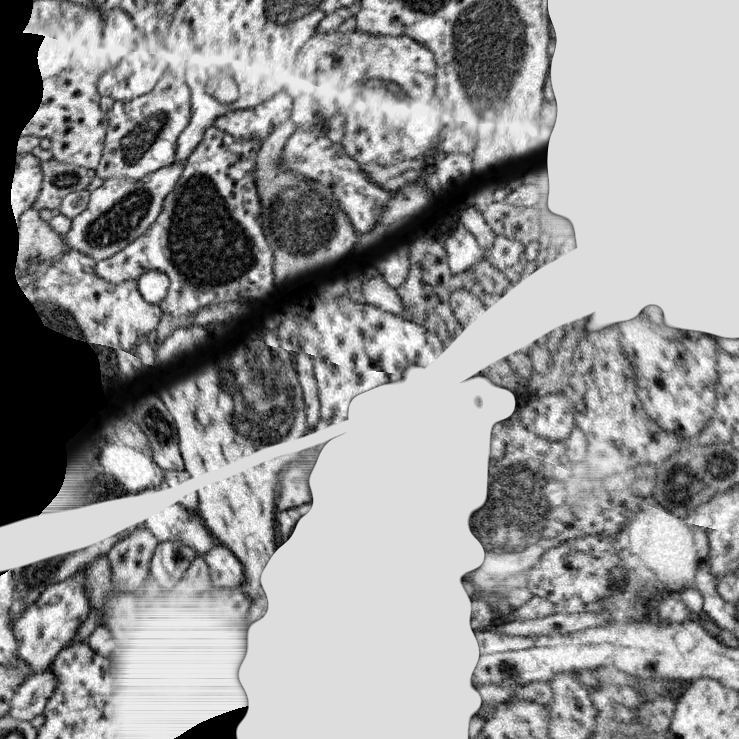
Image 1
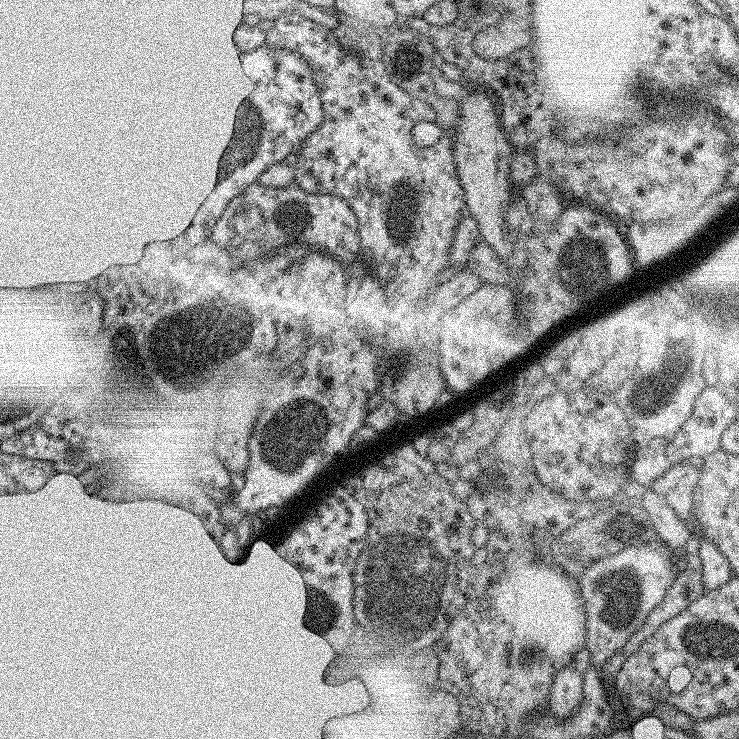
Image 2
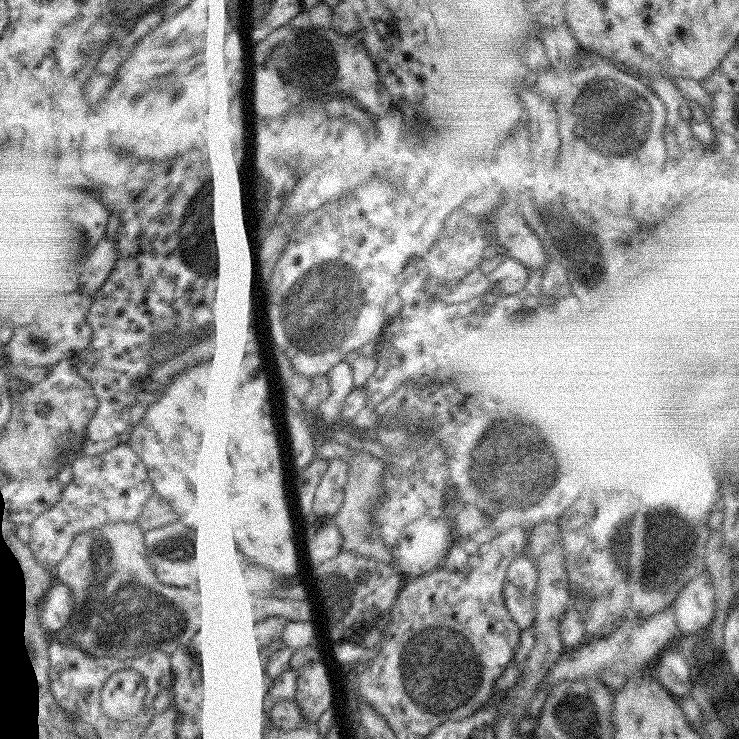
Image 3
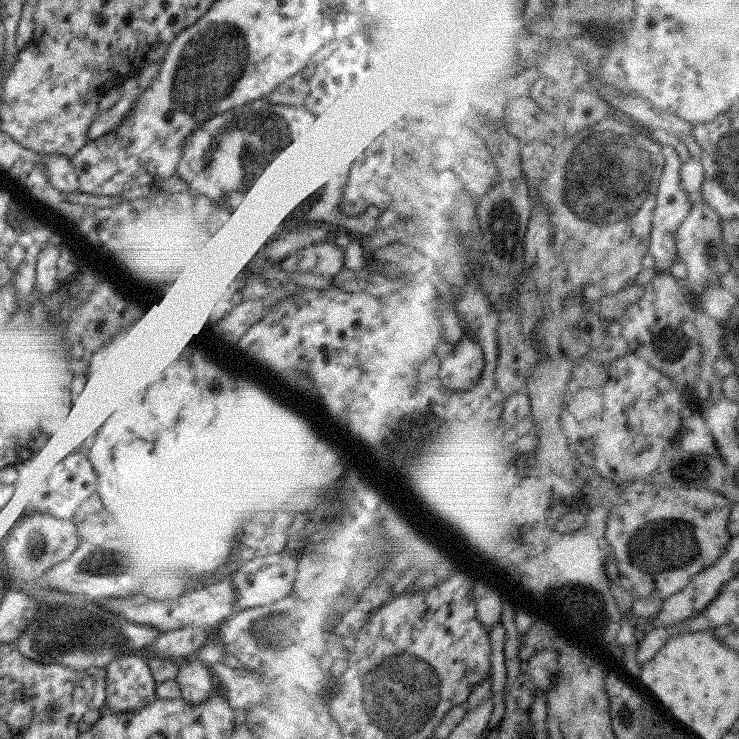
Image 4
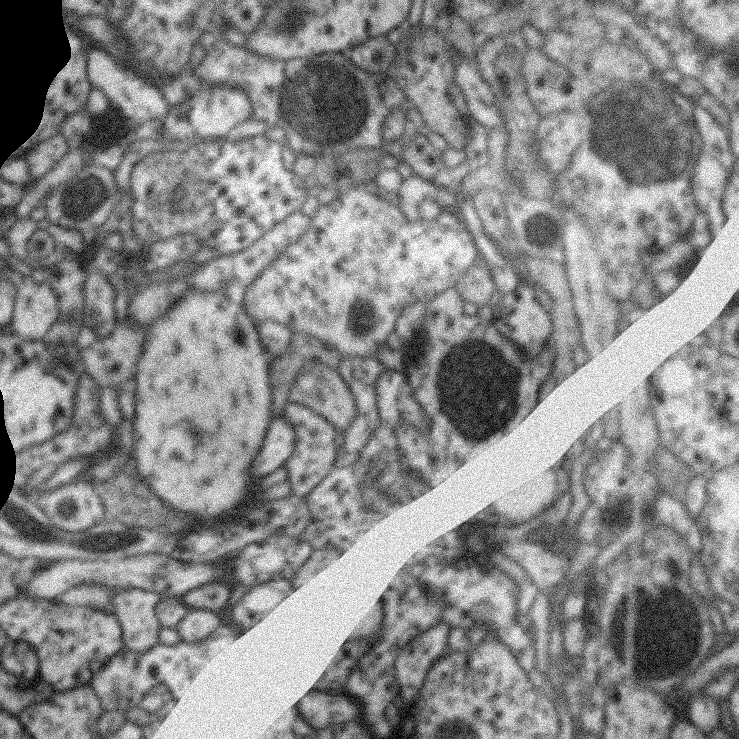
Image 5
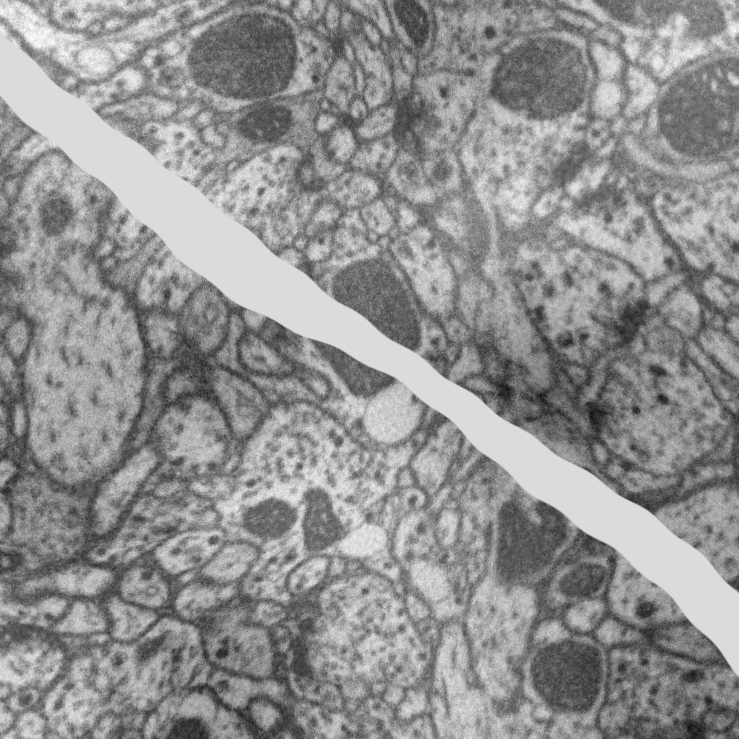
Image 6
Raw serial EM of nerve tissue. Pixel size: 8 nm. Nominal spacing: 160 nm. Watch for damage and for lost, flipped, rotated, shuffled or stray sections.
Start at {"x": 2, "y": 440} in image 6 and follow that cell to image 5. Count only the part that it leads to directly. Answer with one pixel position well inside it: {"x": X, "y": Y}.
{"x": 87, "y": 437}

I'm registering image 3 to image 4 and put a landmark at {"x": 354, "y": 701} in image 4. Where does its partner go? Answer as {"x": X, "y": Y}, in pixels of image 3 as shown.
{"x": 403, "y": 681}

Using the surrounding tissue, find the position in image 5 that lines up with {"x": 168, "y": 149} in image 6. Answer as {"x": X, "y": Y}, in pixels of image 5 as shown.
{"x": 250, "y": 187}

